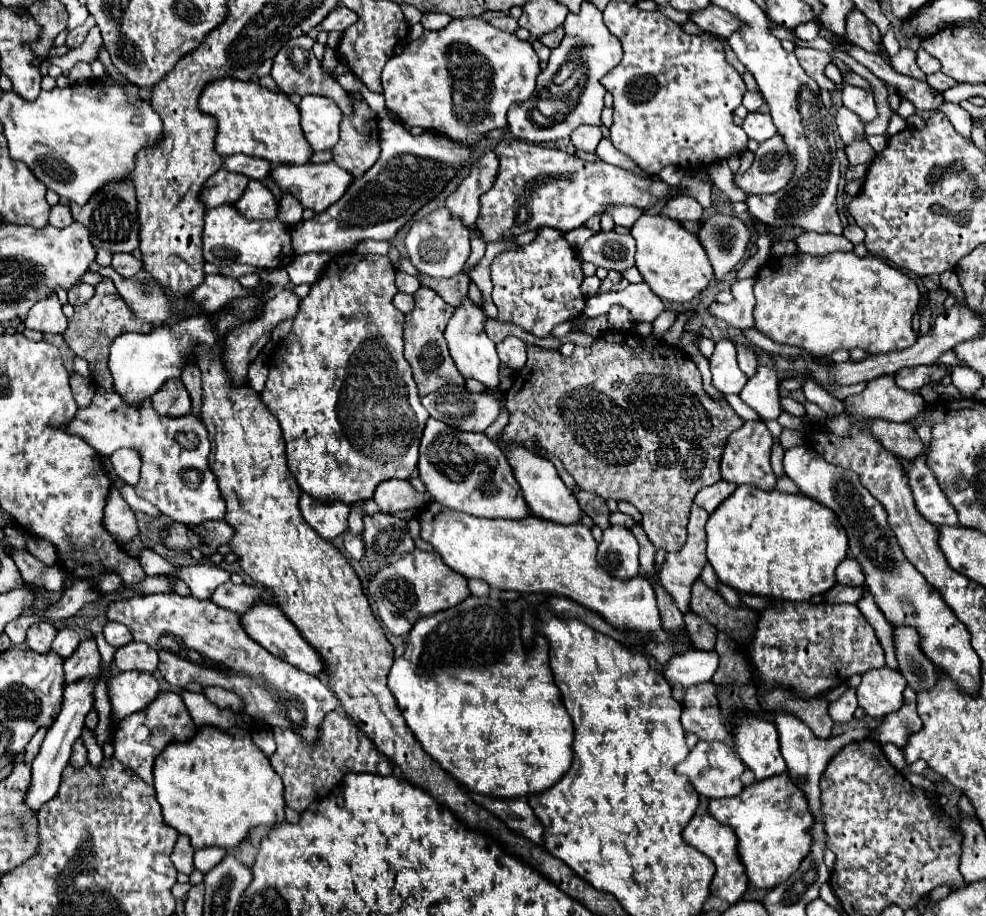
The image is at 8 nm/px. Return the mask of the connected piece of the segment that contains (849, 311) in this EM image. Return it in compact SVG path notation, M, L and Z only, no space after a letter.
M795 253L795 255L783 255L783 257L769 257L767 263L759 269L757 277L755 277L755 285L753 285L753 293L757 299L757 305L753 309L753 319L755 319L755 329L763 335L767 335L769 339L773 339L775 343L781 345L793 345L799 347L807 353L811 353L813 357L829 357L833 351L837 349L863 349L865 353L889 353L889 351L899 351L899 349L907 349L915 343L915 331L911 327L911 317L917 311L921 293L915 285L915 281L907 275L903 275L901 271L893 269L891 265L887 265L883 259L875 257L875 255L867 255L867 257L857 257L855 253L829 253L825 257L813 257L813 255L805 255L805 253Z

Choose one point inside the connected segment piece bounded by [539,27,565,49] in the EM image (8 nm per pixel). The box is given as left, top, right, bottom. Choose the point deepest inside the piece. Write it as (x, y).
(553, 39)

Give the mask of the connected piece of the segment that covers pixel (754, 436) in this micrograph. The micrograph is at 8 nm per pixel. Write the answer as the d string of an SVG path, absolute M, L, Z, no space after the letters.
M743 421L743 425L733 431L725 443L723 459L721 459L721 479L735 483L735 485L753 485L763 491L773 491L777 483L777 475L771 469L769 455L771 455L773 435L761 421Z

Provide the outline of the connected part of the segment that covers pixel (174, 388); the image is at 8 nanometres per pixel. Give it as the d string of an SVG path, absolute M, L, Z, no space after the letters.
M171 379L169 383L165 383L165 387L161 387L161 391L157 391L157 395L151 397L151 401L153 401L153 409L157 411L157 415L183 417L191 409L189 393L183 387L183 383L177 379Z

